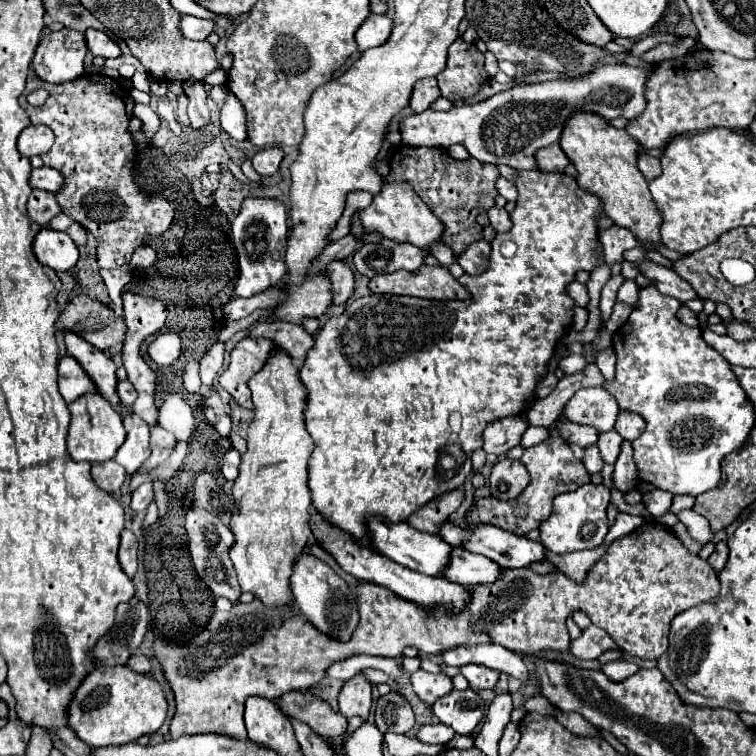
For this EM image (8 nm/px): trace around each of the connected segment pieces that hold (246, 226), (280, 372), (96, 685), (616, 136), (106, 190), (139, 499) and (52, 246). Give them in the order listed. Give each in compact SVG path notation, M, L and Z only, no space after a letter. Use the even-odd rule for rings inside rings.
M249 197L243 201L239 215L233 221L233 245L237 251L239 277L235 283L237 297L253 297L273 285L277 285L285 273L285 251L287 251L287 213L279 199Z
M275 349L267 365L249 381L255 419L249 425L247 453L241 459L241 473L233 485L237 511L231 517L231 531L235 535L231 561L243 591L251 591L267 605L287 605L291 601L291 567L311 539L307 461L313 451L313 439L303 423L307 391L297 375L299 369L293 367L291 357L283 349Z
M115 665L115 667L101 667L93 669L87 679L77 689L71 705L69 705L69 727L77 733L81 741L85 741L89 747L107 747L107 745L125 745L131 741L137 741L141 735L155 733L167 717L167 699L165 693L151 675L135 673L127 665Z
M577 111L565 121L559 145L569 155L569 161L579 173L577 185L593 195L599 195L607 217L611 217L617 225L631 229L641 243L659 243L661 219L655 211L647 181L637 169L639 143L625 129L615 129L601 115Z
M31 69L19 103L27 111L31 123L45 123L55 133L51 151L41 155L41 159L43 165L61 171L65 177L65 185L55 193L55 197L61 211L97 239L99 267L117 269L119 265L127 265L133 251L143 245L145 235L167 231L173 221L173 207L169 201L159 193L147 195L139 185L135 185L137 145L127 129L135 103L129 91L119 87L119 81L101 73L87 73L71 83L55 87L43 83ZM39 87L49 91L47 105L31 107L25 97Z
M143 483L139 489L133 491L131 509L133 511L145 511L153 499L153 483Z
M45 227L33 239L33 253L41 265L55 271L71 271L79 259L79 249L67 233Z

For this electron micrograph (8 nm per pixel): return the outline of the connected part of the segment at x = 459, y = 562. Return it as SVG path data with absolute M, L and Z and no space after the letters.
M453 547L451 559L447 561L447 567L443 569L443 577L463 587L471 587L479 583L493 583L499 577L499 565L491 563L491 559L483 555L475 555L459 547Z

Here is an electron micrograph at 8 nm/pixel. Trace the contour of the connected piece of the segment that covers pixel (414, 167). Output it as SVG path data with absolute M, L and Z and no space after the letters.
M401 145L397 147L393 159L391 159L391 169L389 169L389 175L383 177L383 185L387 183L393 183L393 181L405 181L413 187L413 191L431 207L431 211L443 221L445 225L445 233L443 233L443 241L453 249L455 255L461 255L471 243L483 239L483 227L475 221L475 217L483 211L489 211L493 205L495 205L495 197L499 195L497 193L497 187L495 187L495 181L499 179L499 169L497 165L485 165L485 163L479 163L477 159L469 157L465 161L459 161L459 159L453 159L447 149L437 149L437 147L407 147L407 145Z

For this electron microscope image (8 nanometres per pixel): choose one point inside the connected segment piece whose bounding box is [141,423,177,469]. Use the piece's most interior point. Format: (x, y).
(162, 442)

